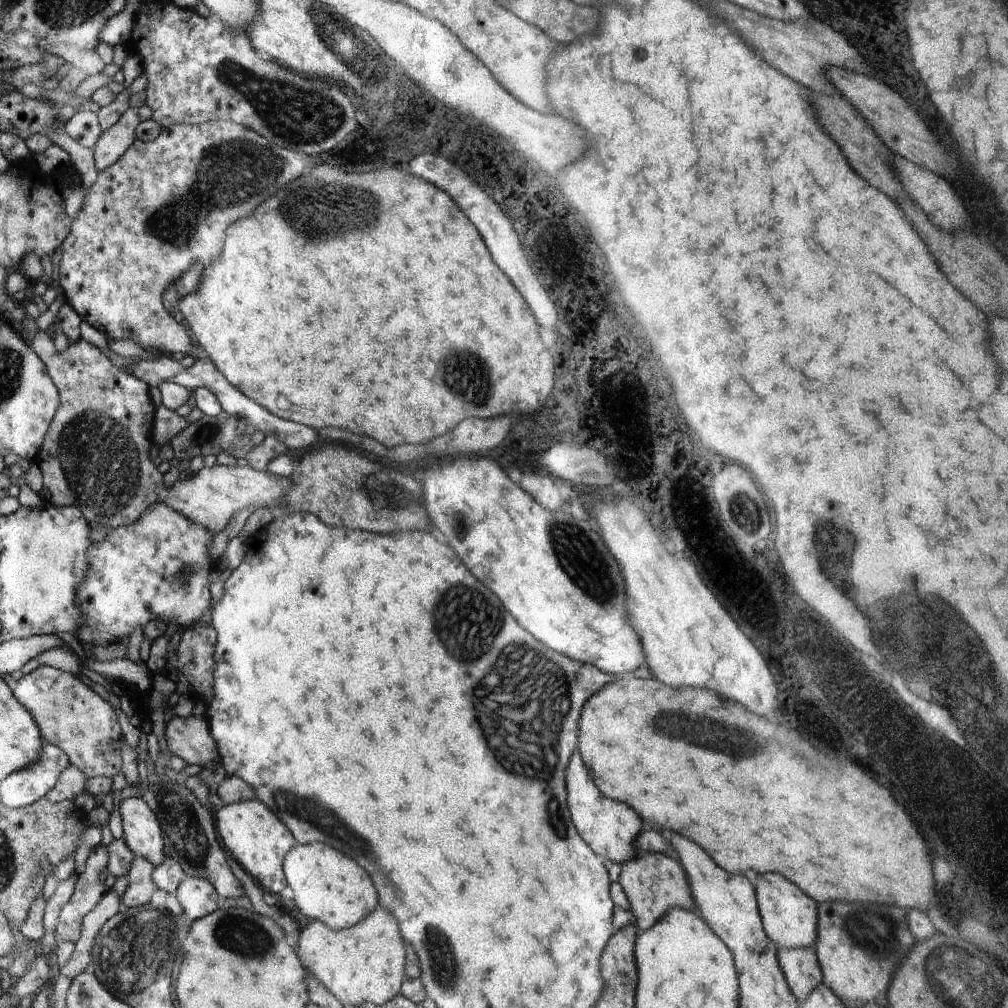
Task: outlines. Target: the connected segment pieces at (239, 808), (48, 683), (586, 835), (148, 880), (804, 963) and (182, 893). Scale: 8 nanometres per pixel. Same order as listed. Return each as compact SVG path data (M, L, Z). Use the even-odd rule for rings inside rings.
M258 798L224 805L217 810L214 820L222 846L244 867L247 874L264 890L282 892L287 886L283 860L296 844L295 836L288 827Z
M42 665L17 680L15 695L39 725L46 742L61 748L87 778L114 778L122 766L122 732L116 712L76 675Z
M578 748L572 754L572 760L568 764L566 772L566 790L568 790L568 808L574 826L578 828L578 834L582 840L586 840L588 846L601 859L610 858L618 864L624 864L637 856L635 840L642 830L642 820L640 816L626 806L624 802L612 800L603 795L596 784L590 778L590 772L586 770Z
M136 857L131 864L127 877L129 880L127 889L121 896L123 908L141 907L148 903L154 894L154 881L152 873L154 865L145 858Z
M780 947L777 949L777 957L792 994L799 1003L803 1003L812 989L823 982L815 948Z
M184 877L174 895L191 922L214 912L221 904L219 894L206 877Z

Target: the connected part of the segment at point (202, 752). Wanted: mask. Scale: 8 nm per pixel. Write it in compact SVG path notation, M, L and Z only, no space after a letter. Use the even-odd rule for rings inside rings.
M172 717L165 724L165 739L172 754L180 756L188 765L196 764L204 770L220 764L206 717Z

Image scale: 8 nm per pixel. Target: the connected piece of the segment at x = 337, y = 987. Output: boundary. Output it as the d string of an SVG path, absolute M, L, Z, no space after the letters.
M376 908L347 929L334 930L323 922L310 922L300 930L297 947L297 954L306 972L310 971L343 1005L360 1006L363 1002L381 1005L401 992L401 984L405 979L405 944L396 918L384 908Z

